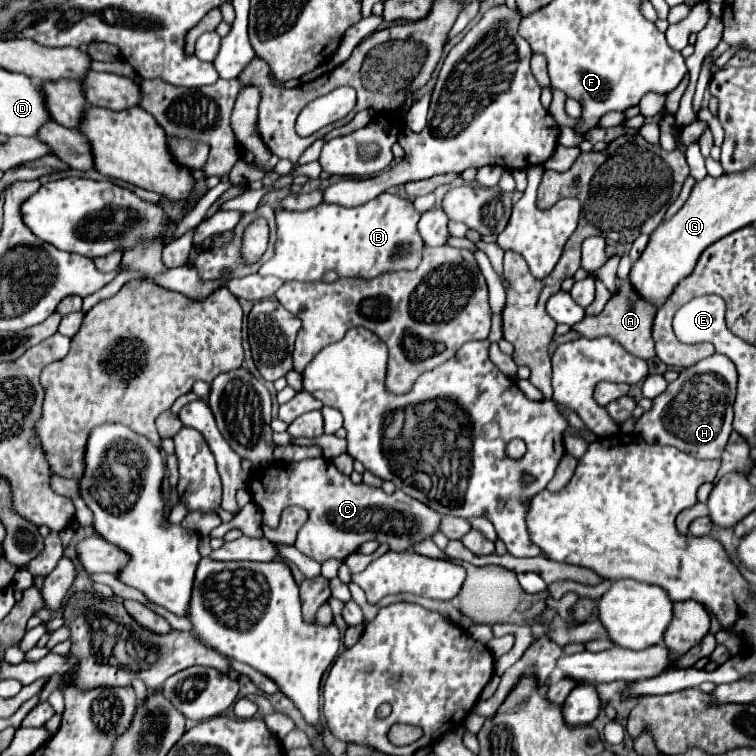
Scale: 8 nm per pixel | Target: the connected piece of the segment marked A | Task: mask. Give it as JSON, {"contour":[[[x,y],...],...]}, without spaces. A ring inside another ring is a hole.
{"contour":[[[617,279],[617,293],[611,295],[611,299],[607,301],[601,315],[585,317],[573,329],[583,337],[603,337],[603,335],[613,337],[631,355],[647,361],[647,359],[655,357],[655,347],[653,347],[653,339],[651,339],[651,323],[655,319],[655,313],[657,313],[657,309],[651,307],[651,303],[643,303],[643,297],[631,287],[629,279]]]}

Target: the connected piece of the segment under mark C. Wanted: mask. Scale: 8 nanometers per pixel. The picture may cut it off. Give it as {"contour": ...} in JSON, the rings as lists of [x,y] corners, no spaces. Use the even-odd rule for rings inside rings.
{"contour":[[[325,457],[273,463],[269,467],[257,469],[251,475],[247,489],[261,507],[261,523],[271,529],[279,525],[279,517],[285,507],[297,505],[309,513],[307,521],[299,529],[295,547],[319,563],[327,559],[345,561],[359,549],[361,543],[371,539],[387,543],[393,551],[407,551],[413,543],[429,539],[439,529],[441,519],[431,507],[405,495],[403,491],[387,495],[383,489],[375,489],[365,483],[351,483],[351,479]],[[253,479],[257,479],[255,487]]]}

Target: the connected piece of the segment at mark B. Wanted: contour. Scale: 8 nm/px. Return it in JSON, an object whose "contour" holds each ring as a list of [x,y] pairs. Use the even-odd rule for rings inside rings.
{"contour":[[[381,193],[373,201],[351,209],[321,203],[303,212],[277,211],[275,253],[261,265],[259,275],[275,275],[283,281],[319,281],[325,271],[361,279],[401,269],[411,271],[419,265],[423,251],[417,215],[409,199],[391,193]]]}

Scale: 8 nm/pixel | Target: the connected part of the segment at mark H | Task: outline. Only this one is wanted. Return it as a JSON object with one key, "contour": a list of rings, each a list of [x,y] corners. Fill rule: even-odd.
{"contour":[[[715,353],[693,367],[687,367],[679,373],[679,377],[667,385],[667,389],[653,399],[651,411],[643,413],[635,423],[635,433],[639,433],[647,443],[655,445],[671,445],[683,453],[689,453],[697,459],[719,459],[729,435],[731,435],[731,421],[733,421],[733,401],[737,395],[737,371],[731,359],[721,353]]]}

